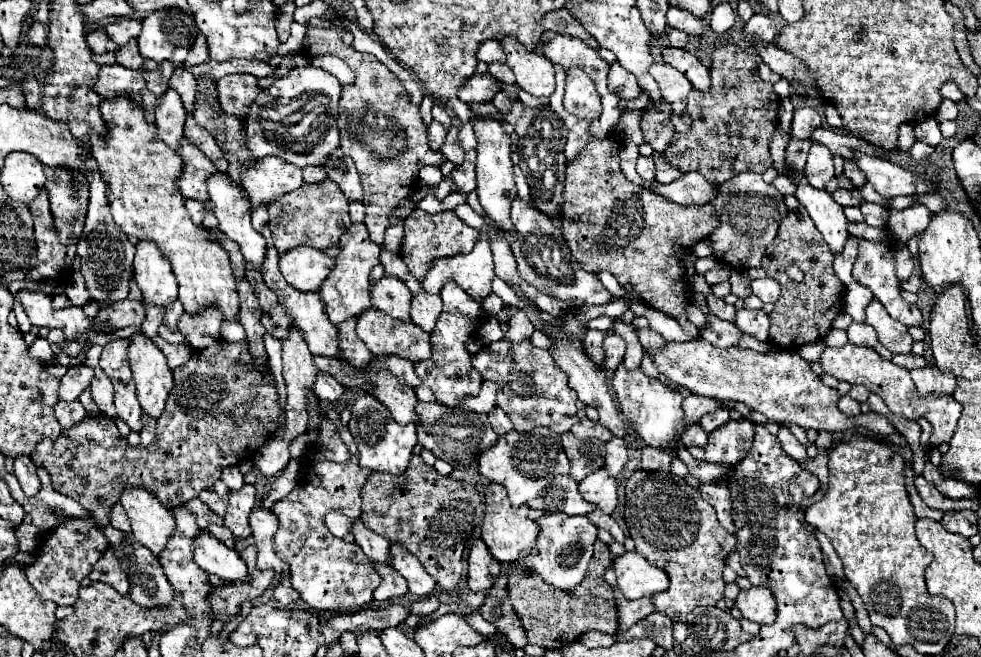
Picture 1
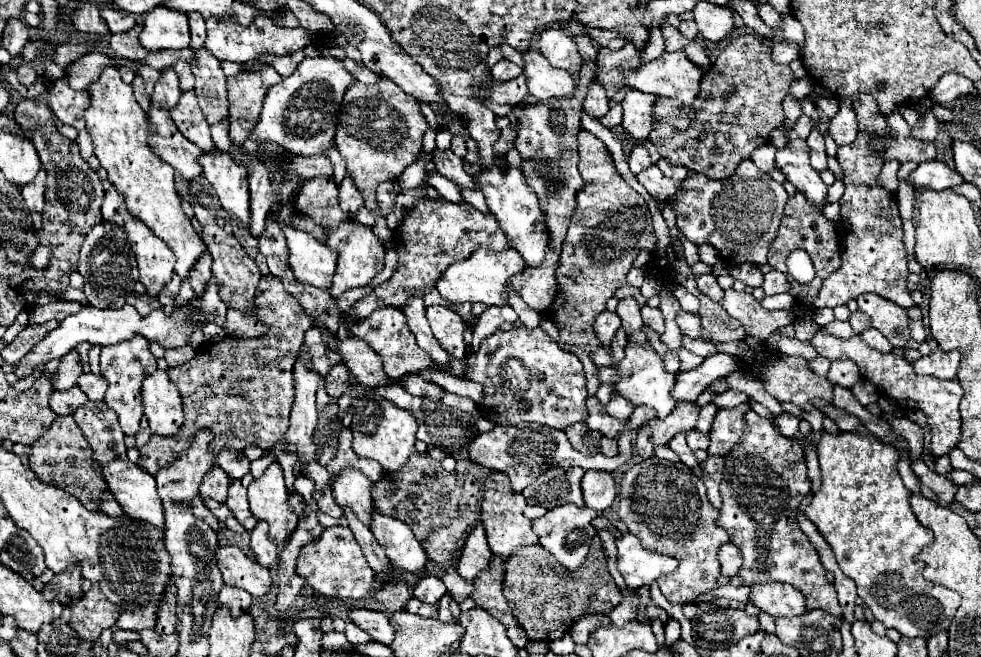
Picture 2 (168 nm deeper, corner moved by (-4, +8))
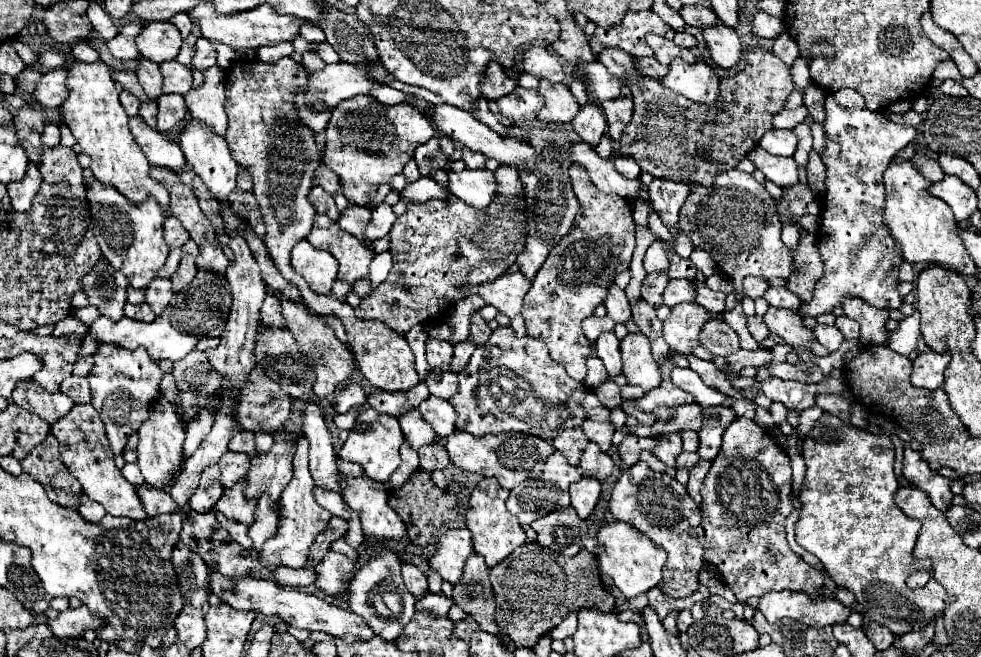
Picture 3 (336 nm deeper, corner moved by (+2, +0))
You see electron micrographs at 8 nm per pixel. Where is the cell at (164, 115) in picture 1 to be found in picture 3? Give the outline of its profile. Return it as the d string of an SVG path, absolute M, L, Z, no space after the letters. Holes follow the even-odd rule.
M139 58L141 60L141 66L137 70L137 78L139 78L139 84L143 86L145 94L151 98L151 100L157 100L161 94L163 94L163 76L161 76L161 70L159 70L159 64L151 62L151 60L145 60L145 58Z

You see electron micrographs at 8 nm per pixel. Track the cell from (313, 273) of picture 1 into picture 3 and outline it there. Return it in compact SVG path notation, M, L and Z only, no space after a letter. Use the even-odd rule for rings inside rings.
M301 240L291 252L291 266L297 274L305 278L309 288L317 294L329 294L333 282L337 280L339 264L325 252L315 250L307 240Z

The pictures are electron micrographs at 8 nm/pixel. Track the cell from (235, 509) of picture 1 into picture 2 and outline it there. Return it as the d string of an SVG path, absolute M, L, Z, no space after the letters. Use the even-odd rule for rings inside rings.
M247 474L247 476L239 478L239 480L233 480L229 484L229 494L227 494L227 502L225 502L229 506L229 510L233 512L233 516L247 530L251 530L257 524L255 516L249 512L249 502L247 502L247 486L251 484L251 480L253 480L251 474Z

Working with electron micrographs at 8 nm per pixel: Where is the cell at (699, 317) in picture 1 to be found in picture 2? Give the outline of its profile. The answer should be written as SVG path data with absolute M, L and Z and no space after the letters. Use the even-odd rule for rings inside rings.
M683 286L675 288L675 290L673 290L673 296L679 300L679 304L681 304L681 308L683 308L685 312L693 312L693 314L695 314L695 312L699 310L699 300L697 300L693 294L685 292Z

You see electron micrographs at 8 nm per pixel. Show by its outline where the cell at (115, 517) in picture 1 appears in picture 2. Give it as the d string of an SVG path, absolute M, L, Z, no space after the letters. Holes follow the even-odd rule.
M103 492L101 494L101 504L99 504L99 512L103 512L103 514L107 514L107 516L123 516L123 510L121 510L121 506L117 504L117 500L113 498L113 494L111 492Z

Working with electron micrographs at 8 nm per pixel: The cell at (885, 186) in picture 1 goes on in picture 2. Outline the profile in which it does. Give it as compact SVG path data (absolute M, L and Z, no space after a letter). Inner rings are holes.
M923 162L911 174L911 184L917 188L927 186L931 190L947 190L963 184L963 178L943 162Z

